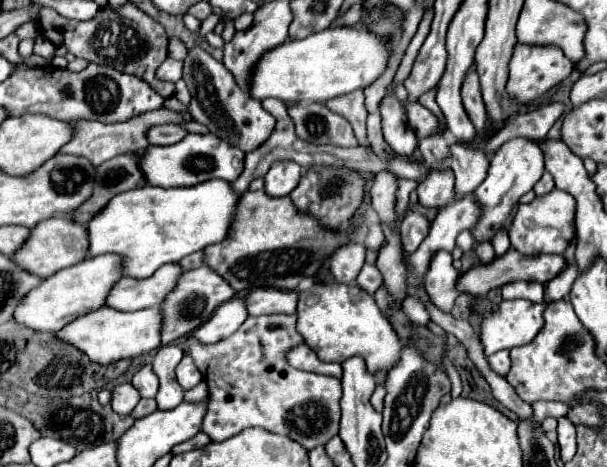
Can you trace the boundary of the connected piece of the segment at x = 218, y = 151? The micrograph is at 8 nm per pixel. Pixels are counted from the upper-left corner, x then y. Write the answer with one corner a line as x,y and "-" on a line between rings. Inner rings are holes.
188,134
182,142
172,146
148,146
142,150
140,168
152,186
196,186
212,178
234,182
244,170
244,154
236,146
214,138
214,134

